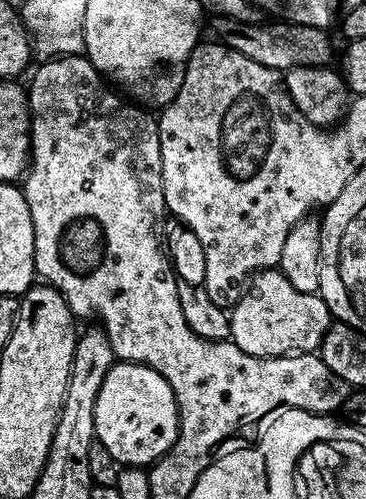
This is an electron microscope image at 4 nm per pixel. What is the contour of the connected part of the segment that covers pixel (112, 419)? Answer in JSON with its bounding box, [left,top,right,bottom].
[95,361,177,468]

